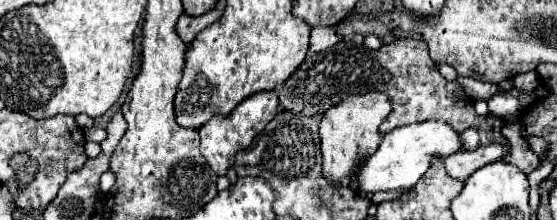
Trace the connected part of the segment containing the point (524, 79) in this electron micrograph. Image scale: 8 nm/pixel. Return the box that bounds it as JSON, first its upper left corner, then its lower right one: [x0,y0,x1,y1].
[514,71,540,91]

